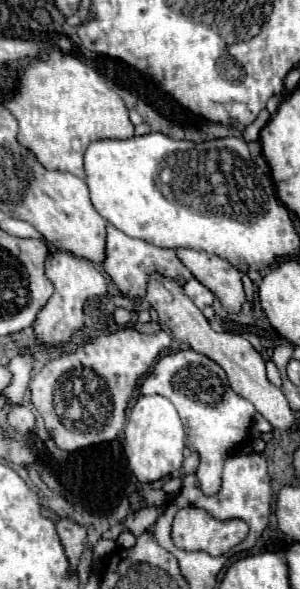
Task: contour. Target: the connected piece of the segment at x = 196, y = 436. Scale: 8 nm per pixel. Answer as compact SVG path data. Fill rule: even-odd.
M192 349L162 357L154 365L150 375L142 381L140 393L162 395L174 403L182 419L182 425L188 433L188 443L200 453L200 465L196 469L196 475L202 485L202 491L206 495L216 493L220 489L222 461L248 439L246 435L252 425L252 417L256 413L254 405L246 401L242 395L234 393L234 389L228 385L224 369L218 363ZM174 375L176 375L176 391L174 391Z

